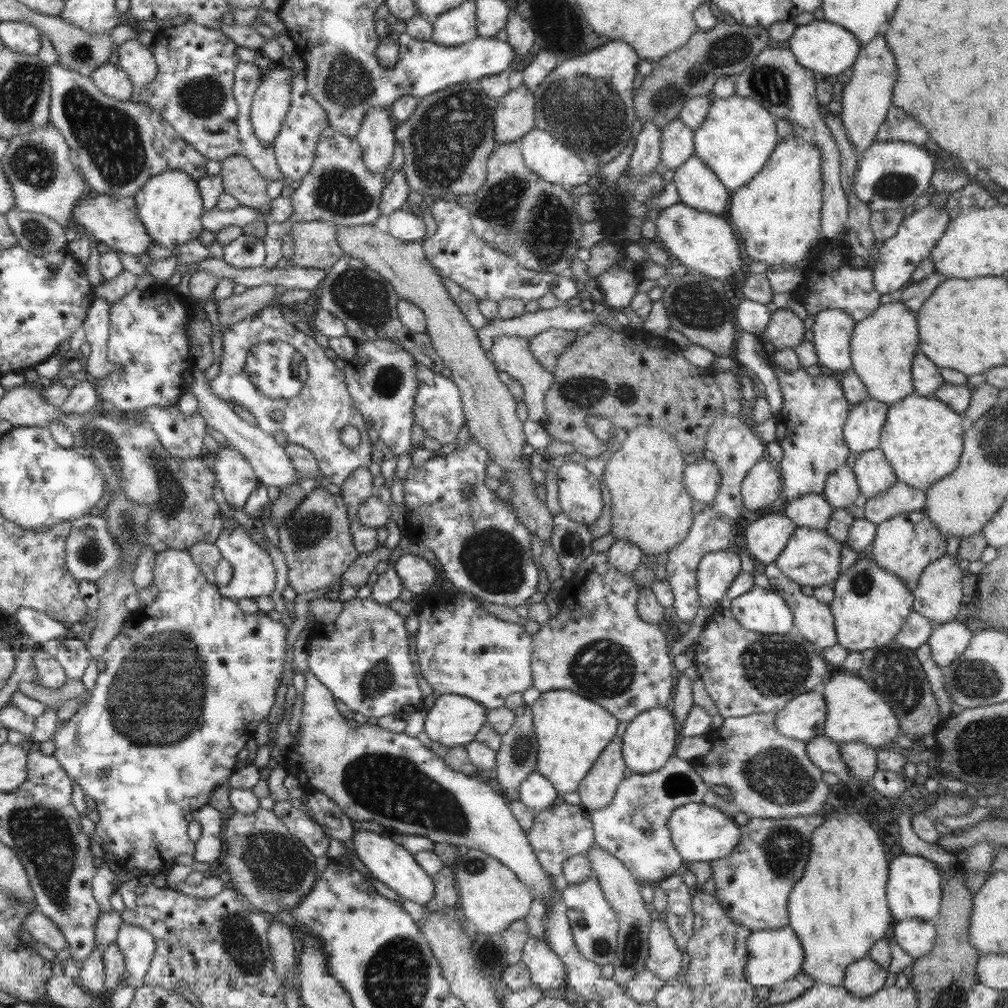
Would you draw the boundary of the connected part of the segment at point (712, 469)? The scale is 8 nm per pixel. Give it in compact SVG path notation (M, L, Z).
M698 458L684 468L684 484L694 500L712 505L722 484L722 473L718 465Z

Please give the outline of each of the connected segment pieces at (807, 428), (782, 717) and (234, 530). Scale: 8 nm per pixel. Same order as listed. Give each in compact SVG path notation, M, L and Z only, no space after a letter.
M771 361L771 366L778 376L784 399L782 410L777 415L775 432L775 440L783 450L783 458L776 465L783 482L781 500L792 502L792 500L810 493L822 495L827 478L838 467L846 464L848 454L850 454L850 447L844 442L843 428L852 406L846 401L841 383L833 377L824 374L811 376L802 366L794 370L784 369L780 365L774 365L774 361Z
M819 689L799 694L777 713L775 724L786 737L808 741L824 735L826 699Z
M236 523L234 527L222 529L215 545L218 547L221 558L230 562L233 568L230 583L226 586L218 585L217 590L221 596L235 601L243 598L271 596L275 590L276 570L274 570L269 553L264 551L261 541L257 539L254 532L249 531L240 523Z

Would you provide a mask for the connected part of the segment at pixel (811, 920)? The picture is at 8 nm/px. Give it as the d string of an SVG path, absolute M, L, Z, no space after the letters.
M844 806L828 809L823 814L824 821L812 834L812 848L807 866L789 894L788 920L804 947L801 970L808 973L815 982L840 986L843 984L846 967L866 957L872 945L877 940L888 937L892 929L894 918L886 899L891 857L888 846L884 846L880 839L880 834L858 810Z

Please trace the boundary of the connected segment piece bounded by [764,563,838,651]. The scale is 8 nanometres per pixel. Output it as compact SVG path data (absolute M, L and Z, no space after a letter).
M774 563L766 564L764 570L771 585L770 590L788 604L799 634L808 643L816 645L819 651L838 644L835 621L829 606L814 596L803 594L801 586L790 581Z

